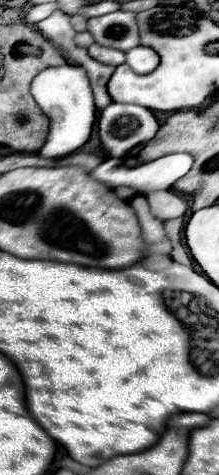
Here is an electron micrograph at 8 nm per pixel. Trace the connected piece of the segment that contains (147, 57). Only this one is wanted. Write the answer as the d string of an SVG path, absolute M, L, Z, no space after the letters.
M141 45L141 47L127 51L125 55L127 55L127 65L139 75L151 73L159 65L159 55L155 55L155 51L151 51L151 47Z

